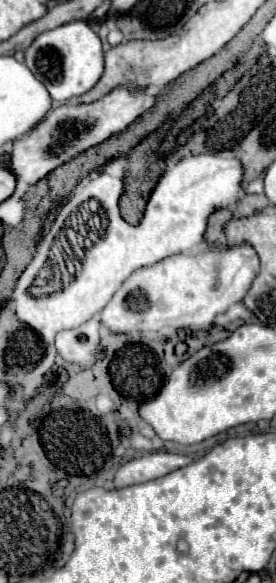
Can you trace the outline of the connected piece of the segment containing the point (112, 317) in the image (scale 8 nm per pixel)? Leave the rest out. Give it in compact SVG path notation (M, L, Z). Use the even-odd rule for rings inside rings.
M247 243L235 247L209 245L195 253L179 253L135 271L101 311L101 323L113 333L159 331L163 327L207 331L215 325L217 315L247 295L257 273L259 257Z

